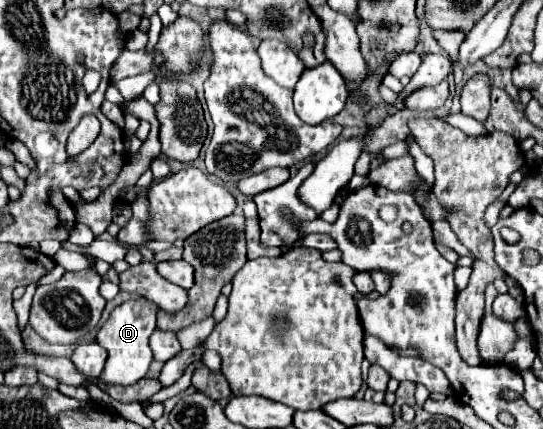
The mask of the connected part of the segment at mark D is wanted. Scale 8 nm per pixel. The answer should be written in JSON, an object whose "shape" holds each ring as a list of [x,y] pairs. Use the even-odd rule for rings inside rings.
{"shape":[[[131,298],[111,312],[111,316],[107,318],[107,322],[101,326],[97,334],[99,346],[103,346],[109,354],[105,368],[99,376],[103,384],[129,386],[145,378],[149,364],[153,360],[153,352],[149,348],[149,336],[155,330],[155,312],[157,312],[157,306],[145,298]]]}

